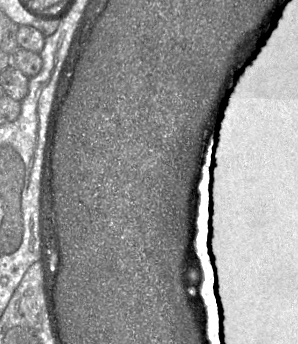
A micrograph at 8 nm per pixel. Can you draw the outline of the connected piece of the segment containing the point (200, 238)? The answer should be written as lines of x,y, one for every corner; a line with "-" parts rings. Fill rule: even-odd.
201,179
198,184
199,207
195,219
194,251
203,266
203,277
205,280
215,279
214,262
210,263
208,258
209,225
212,211
211,199
212,179

